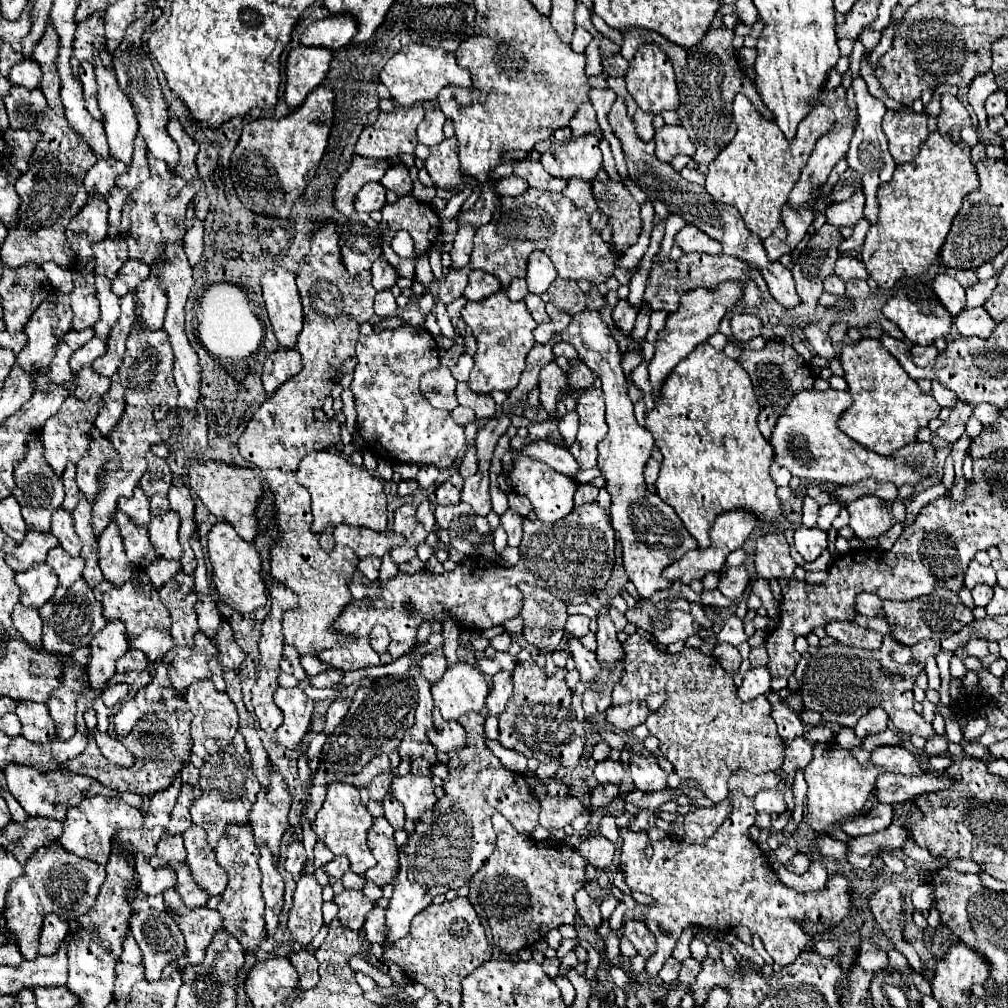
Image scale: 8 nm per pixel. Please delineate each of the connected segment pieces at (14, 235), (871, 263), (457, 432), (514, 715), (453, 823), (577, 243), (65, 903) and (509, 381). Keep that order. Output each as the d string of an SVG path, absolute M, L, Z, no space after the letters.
M47 22L45 34L41 42L33 48L33 60L39 62L43 78L41 78L41 90L49 102L49 108L37 118L37 128L41 132L41 142L37 142L37 148L33 152L33 158L29 162L29 170L21 174L21 178L15 184L17 194L21 196L21 216L17 222L17 230L9 230L9 236L1 248L1 260L9 266L21 266L27 262L49 262L53 260L59 266L71 266L75 256L73 250L67 244L65 226L81 212L81 206L87 202L87 192L83 188L85 172L97 162L95 154L89 150L89 146L69 128L65 118L65 108L61 106L61 82L57 78L57 48L59 38L53 30L53 24Z
M939 132L929 134L929 138L925 140L925 146L921 146L919 158L915 158L911 164L897 166L897 170L893 172L893 182L887 182L885 186L881 186L877 190L879 218L869 228L865 244L861 248L863 264L879 288L889 290L901 278L919 276L919 274L927 272L933 262L939 260L941 246L945 244L953 218L961 210L963 198L969 192L977 190L977 184L979 184L979 178L977 178L975 166L969 160L969 148L963 142L955 144L951 140L951 136L941 136Z
M401 326L401 328L385 328L385 330L379 330L379 332L373 332L369 336L359 336L357 340L357 366L355 366L355 372L353 372L353 382L351 382L351 392L355 396L355 404L357 404L357 430L359 434L363 436L365 444L369 450L375 450L379 456L383 456L385 460L389 462L401 462L401 464L417 464L417 466L435 466L437 470L447 470L451 468L451 464L455 462L455 458L459 456L459 452L463 452L465 448L465 432L463 432L463 426L455 424L451 414L449 412L443 412L443 410L437 410L433 408L419 392L419 378L423 372L429 372L429 370L435 370L439 368L439 354L437 354L437 344L433 340L433 336L425 330L425 328L413 328L413 326Z
M559 668L553 676L541 678L541 682L513 682L515 690L507 702L505 712L499 716L499 744L521 752L525 758L535 758L539 762L559 762L563 768L575 768L583 756L585 730L575 718L571 706L571 688L565 682L567 668Z
M465 714L459 724L467 732L467 746L449 754L449 776L445 778L445 796L435 808L417 822L415 834L409 836L409 844L399 848L399 874L393 882L395 890L387 906L387 940L385 948L393 946L399 938L409 934L409 924L415 914L427 908L437 894L445 894L449 888L461 888L483 866L491 854L491 816L501 812L522 834L531 834L539 826L539 800L529 792L525 778L517 772L503 768L499 758L487 748L483 740L481 714Z
M529 188L521 196L505 196L491 222L475 230L473 242L475 248L471 252L469 268L497 276L503 288L507 288L513 278L525 278L527 256L533 250L543 250L557 266L559 278L563 280L585 278L593 286L599 286L609 276L615 276L619 284L627 286L633 276L633 272L621 272L617 268L617 258L621 252L609 248L601 240L601 236L589 226L589 216L575 208L569 198L555 192L539 192Z
M53 842L35 850L25 864L25 874L11 882L7 894L5 920L19 942L21 954L29 960L37 956L37 934L41 932L41 922L47 914L57 914L65 918L69 926L75 926L79 914L87 914L97 900L97 894L105 882L105 866L91 862L87 858L77 858L75 854Z
M499 290L481 302L467 302L461 316L467 326L471 326L477 340L477 354L473 356L475 366L469 376L471 390L485 394L493 390L511 392L517 386L521 372L525 370L527 352L535 346L533 330L537 328L537 322L533 320L525 302L511 302L507 294Z

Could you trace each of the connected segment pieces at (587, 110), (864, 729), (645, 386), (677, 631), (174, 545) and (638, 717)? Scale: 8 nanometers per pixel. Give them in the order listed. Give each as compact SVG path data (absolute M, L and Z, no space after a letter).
M585 102L579 106L577 114L571 118L569 122L569 128L573 130L575 136L583 136L583 134L593 134L597 136L599 140L603 140L603 132L597 124L597 118L595 118L595 110L593 110L593 104L591 102Z
M871 708L865 716L859 718L857 726L853 728L855 730L855 736L857 738L865 738L869 734L877 734L877 732L883 732L887 728L887 714L883 708Z
M643 362L631 370L631 380L635 380L635 384L643 390L646 410L651 410L655 404L652 399L652 388L649 386L649 380L647 380L647 362Z
M641 602L639 610L629 608L625 616L631 624L651 632L663 646L669 646L677 640L687 640L703 630L703 626L697 626L697 622L691 620L689 612L669 610L665 604Z
M169 510L163 516L151 516L149 538L161 558L167 558L167 560L181 558L177 530L179 530L179 518L177 518L177 514L173 514L173 510Z
M631 702L625 706L609 706L609 710L605 712L605 718L611 726L619 730L631 730L633 726L643 724L647 714L649 714L649 708L645 706L645 702Z

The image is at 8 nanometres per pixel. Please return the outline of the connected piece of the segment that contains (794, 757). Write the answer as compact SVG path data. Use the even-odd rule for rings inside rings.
M805 736L795 738L789 746L787 746L787 760L781 766L781 770L775 770L775 774L785 782L787 776L799 768L805 768L809 764L809 758L813 758L813 750L819 746L821 742L811 744Z

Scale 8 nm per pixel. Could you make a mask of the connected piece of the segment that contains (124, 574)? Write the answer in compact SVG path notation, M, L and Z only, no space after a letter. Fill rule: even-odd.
M109 522L109 526L99 534L99 566L103 570L103 578L121 586L123 582L133 578L135 566L127 560L125 548L121 546L121 536L117 534L117 522Z

